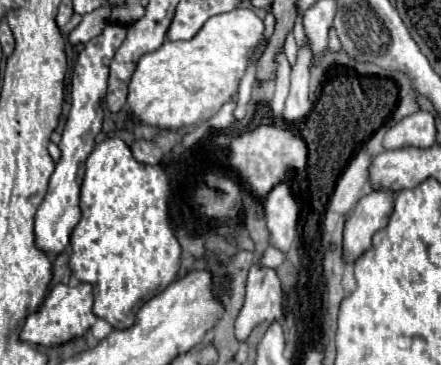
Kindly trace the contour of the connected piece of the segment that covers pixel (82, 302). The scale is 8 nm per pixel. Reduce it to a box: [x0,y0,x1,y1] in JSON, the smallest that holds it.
[21,284,97,346]

